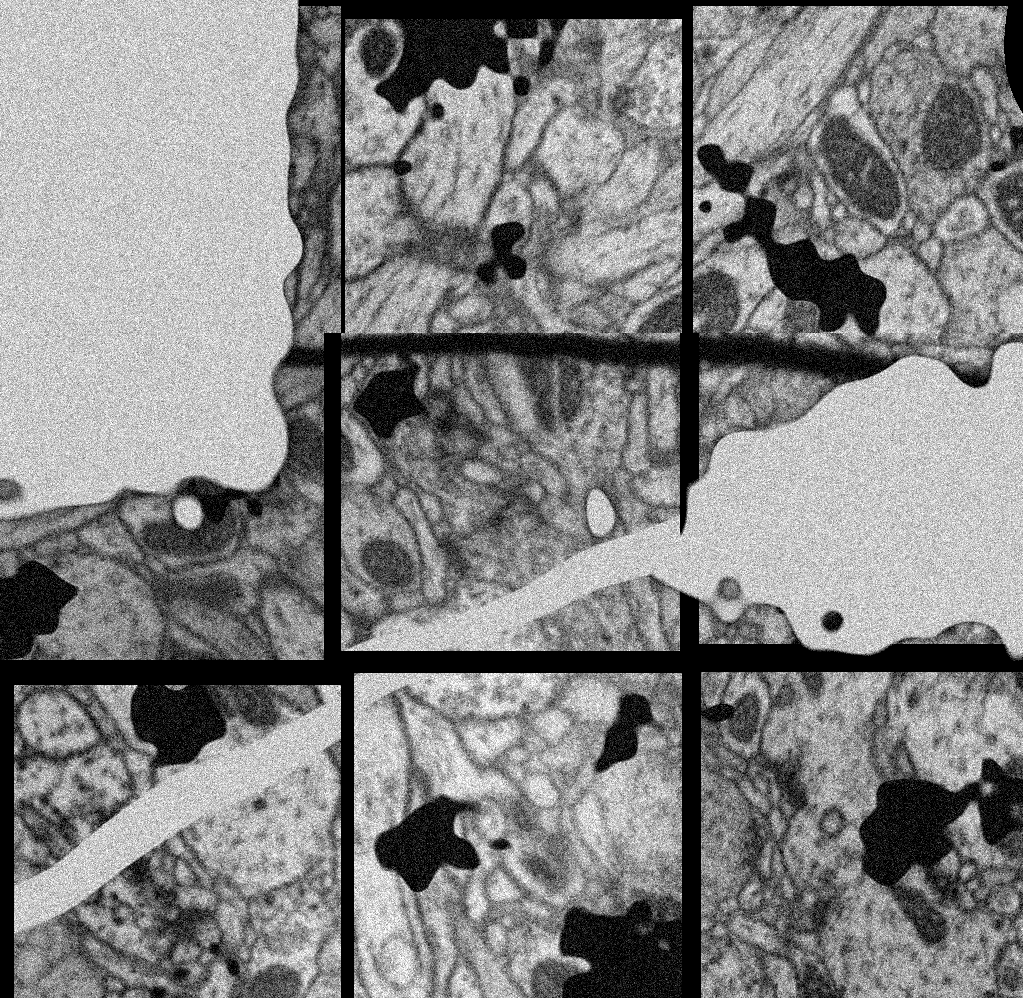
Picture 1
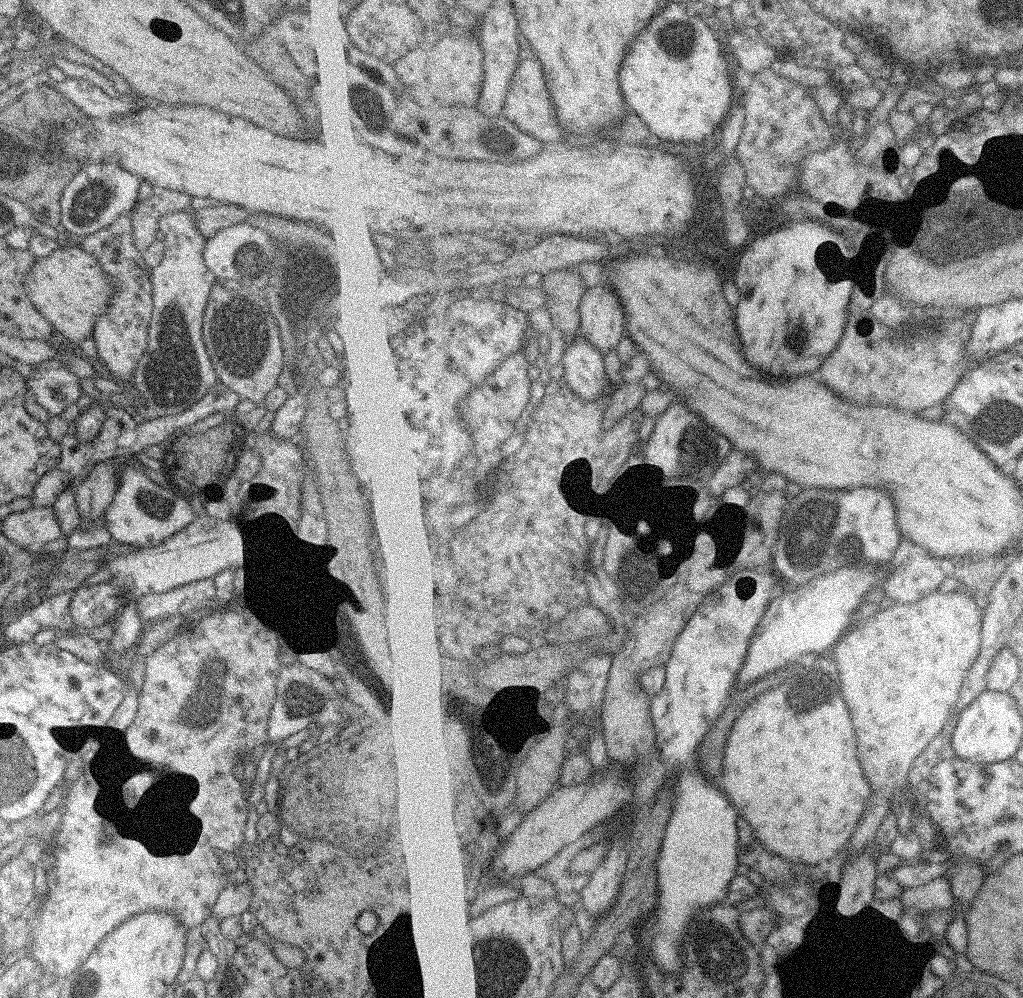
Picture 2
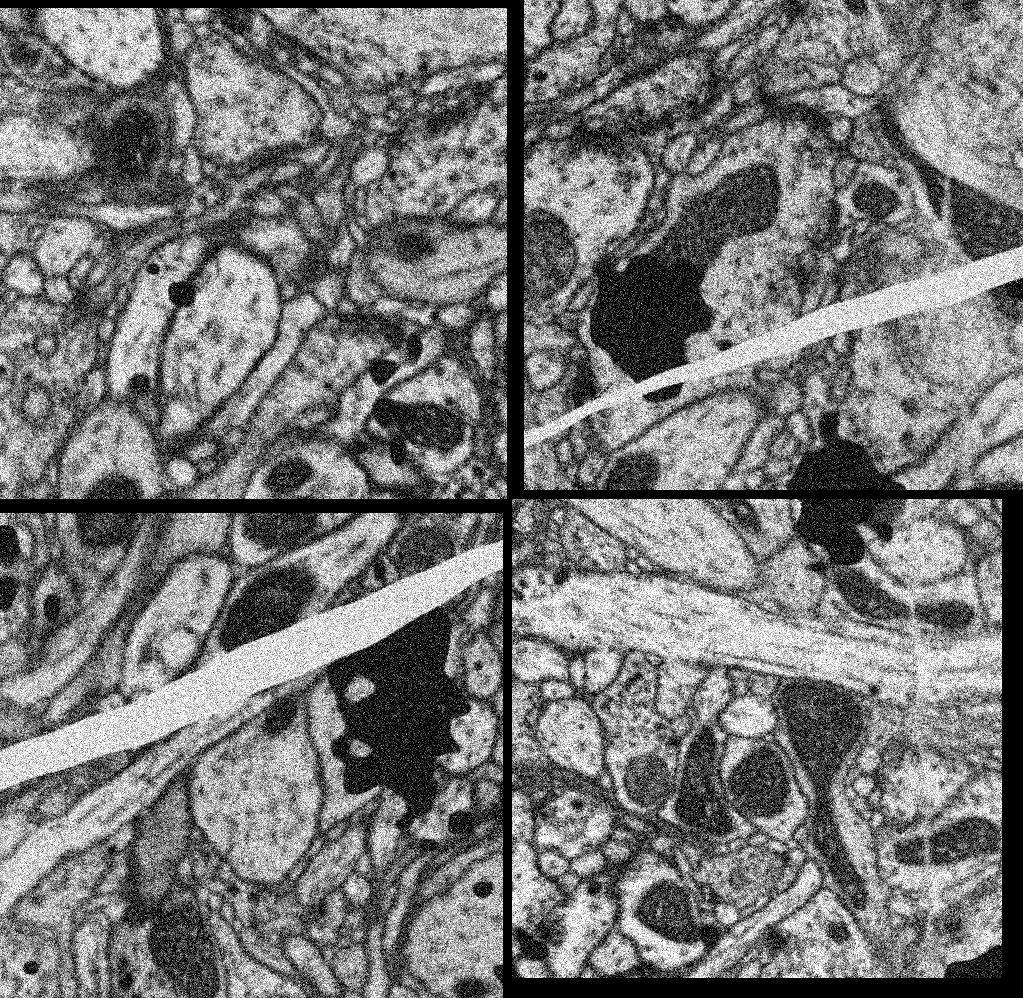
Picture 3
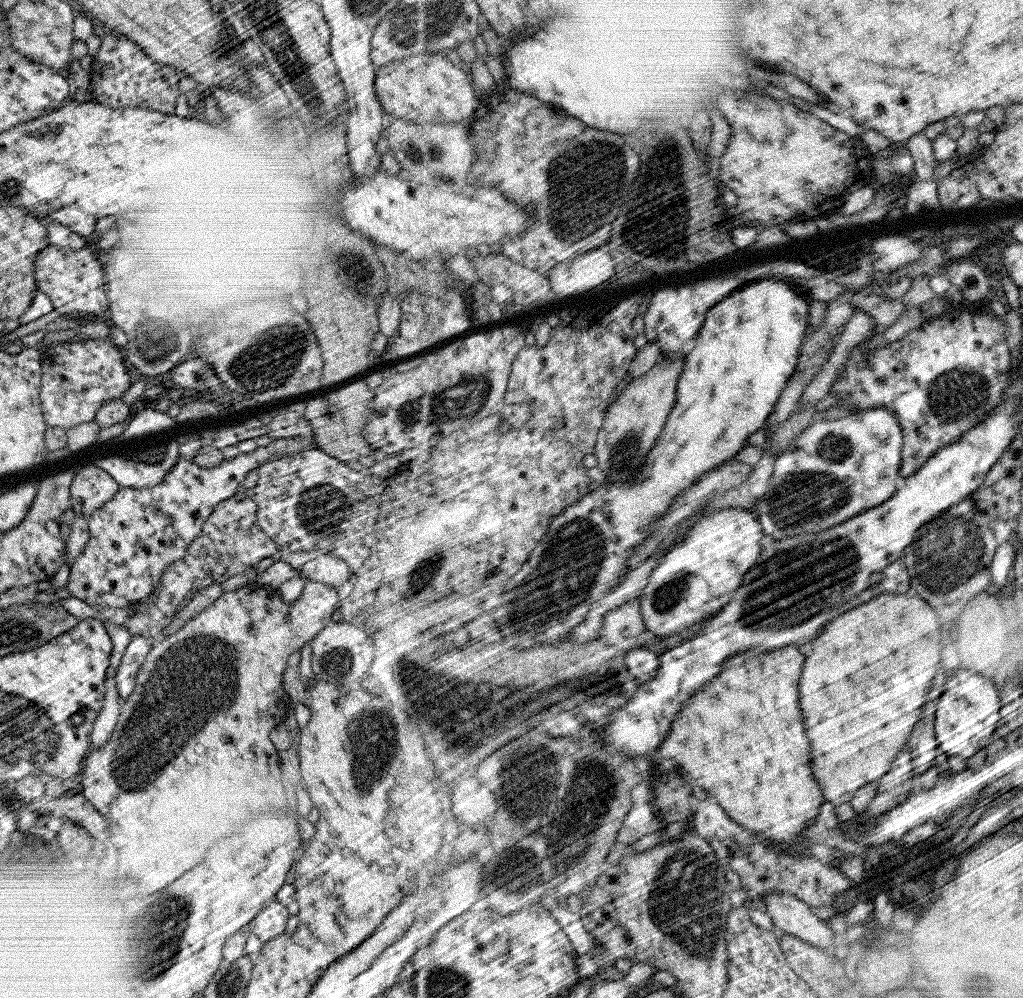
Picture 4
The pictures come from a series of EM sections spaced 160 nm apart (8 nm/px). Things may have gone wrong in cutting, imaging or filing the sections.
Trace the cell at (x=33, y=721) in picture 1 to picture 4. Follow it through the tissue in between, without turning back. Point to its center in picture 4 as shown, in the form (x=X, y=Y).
(x=969, y=713)

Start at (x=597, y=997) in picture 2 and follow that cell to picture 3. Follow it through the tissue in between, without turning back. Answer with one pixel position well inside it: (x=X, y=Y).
(x=59, y=897)

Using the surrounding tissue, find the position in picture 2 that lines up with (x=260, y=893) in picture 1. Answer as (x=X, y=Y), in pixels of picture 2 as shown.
(x=812, y=874)

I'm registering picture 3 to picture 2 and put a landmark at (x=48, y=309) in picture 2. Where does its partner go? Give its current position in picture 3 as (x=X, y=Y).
(x=563, y=763)

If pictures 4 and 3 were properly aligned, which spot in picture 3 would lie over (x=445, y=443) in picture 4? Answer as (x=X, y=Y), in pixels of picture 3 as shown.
(x=954, y=878)

